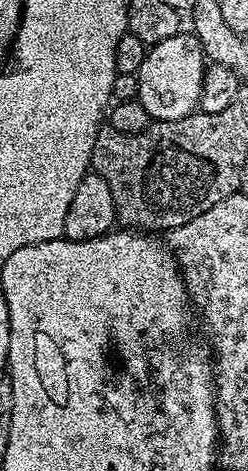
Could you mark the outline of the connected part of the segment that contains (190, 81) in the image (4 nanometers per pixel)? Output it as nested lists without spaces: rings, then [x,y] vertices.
[[[192,32],[176,33],[163,43],[148,46],[143,67],[139,67],[137,100],[153,121],[178,121],[191,115],[197,109],[199,91],[203,87],[203,75],[207,58]]]

